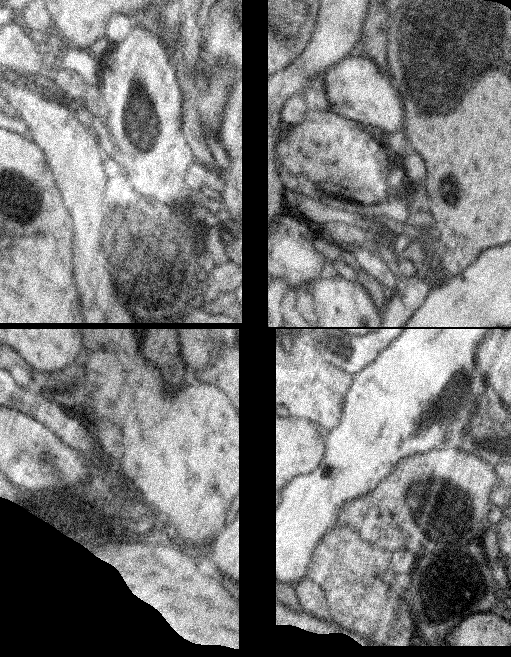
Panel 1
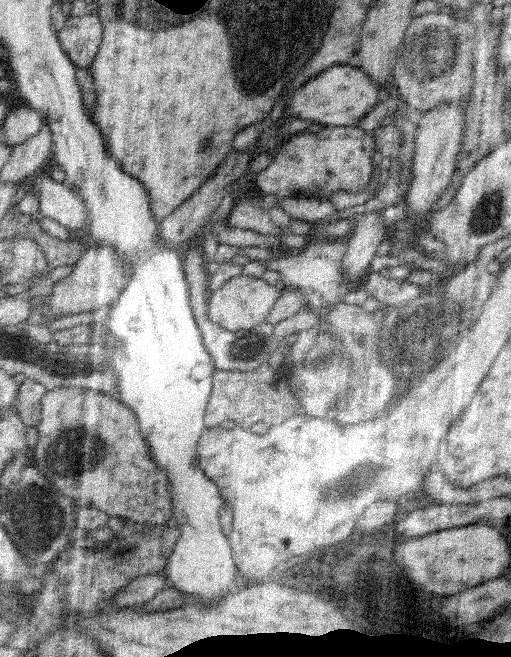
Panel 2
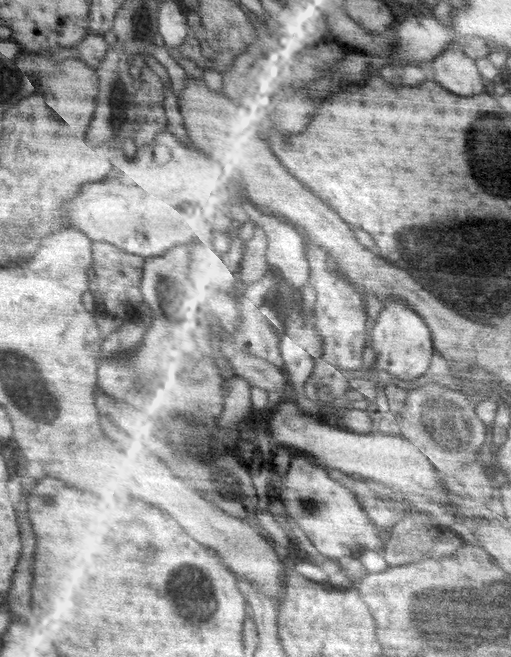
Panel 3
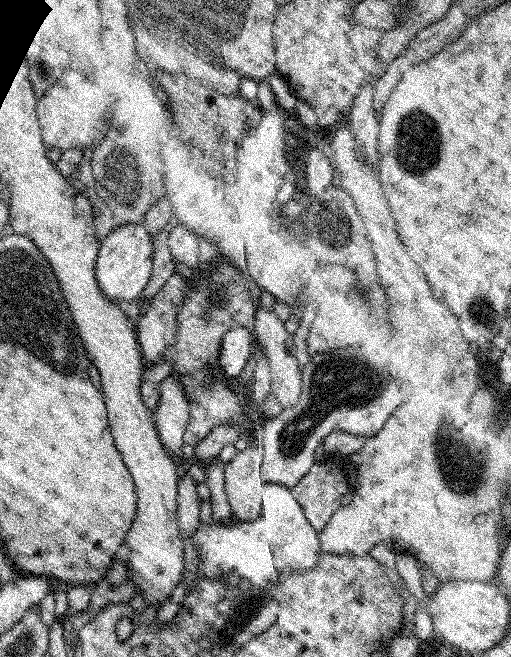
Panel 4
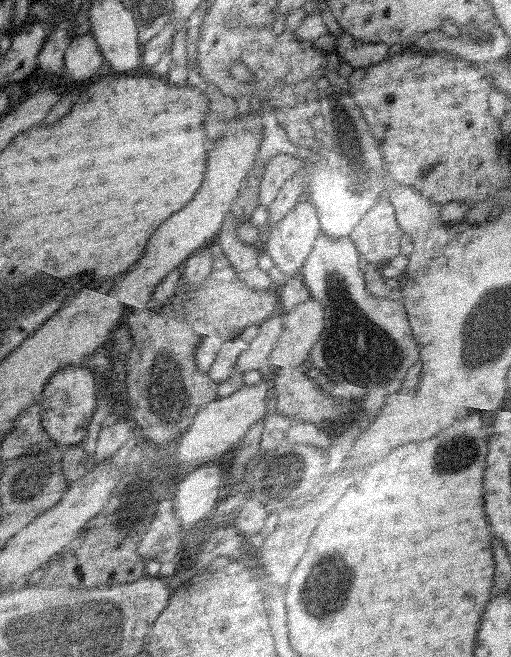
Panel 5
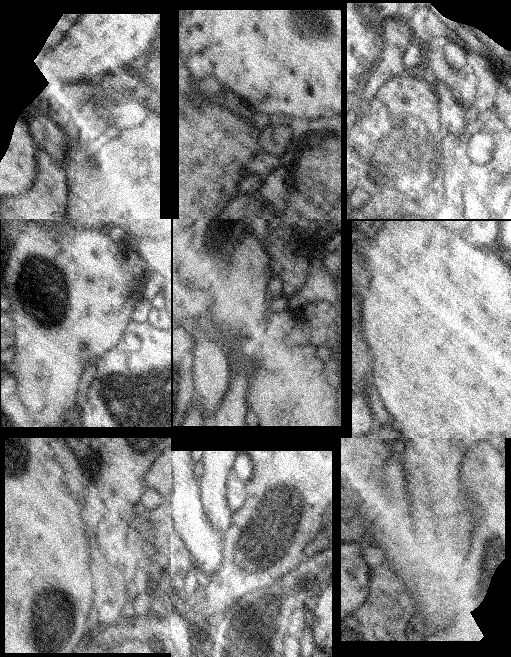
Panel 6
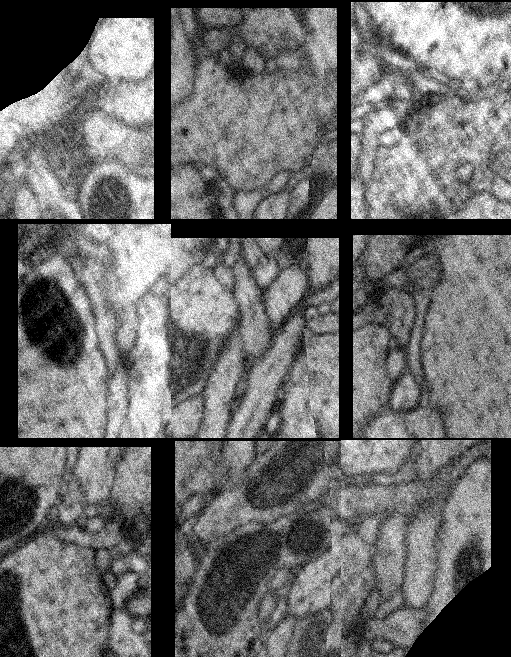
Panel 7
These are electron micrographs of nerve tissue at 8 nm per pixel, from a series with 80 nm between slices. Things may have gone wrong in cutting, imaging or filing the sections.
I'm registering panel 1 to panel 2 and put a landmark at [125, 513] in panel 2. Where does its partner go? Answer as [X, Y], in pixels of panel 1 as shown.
[368, 546]

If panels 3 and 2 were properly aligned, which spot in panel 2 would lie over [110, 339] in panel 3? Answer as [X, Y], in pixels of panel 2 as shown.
[298, 405]

